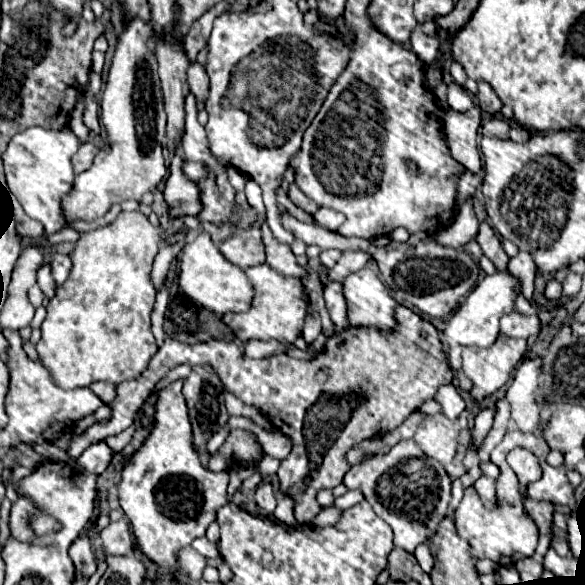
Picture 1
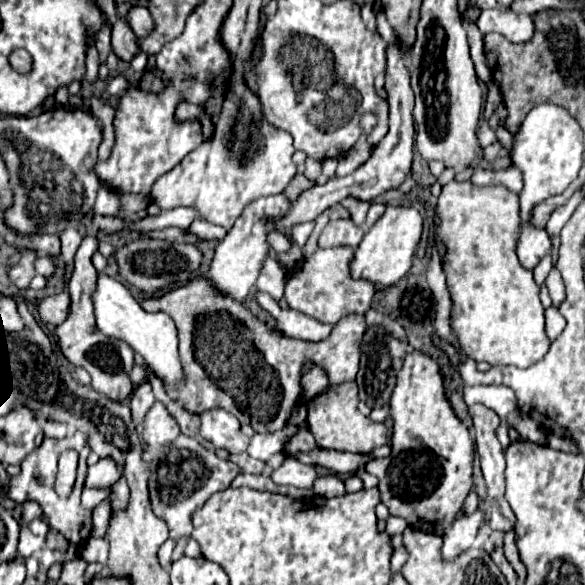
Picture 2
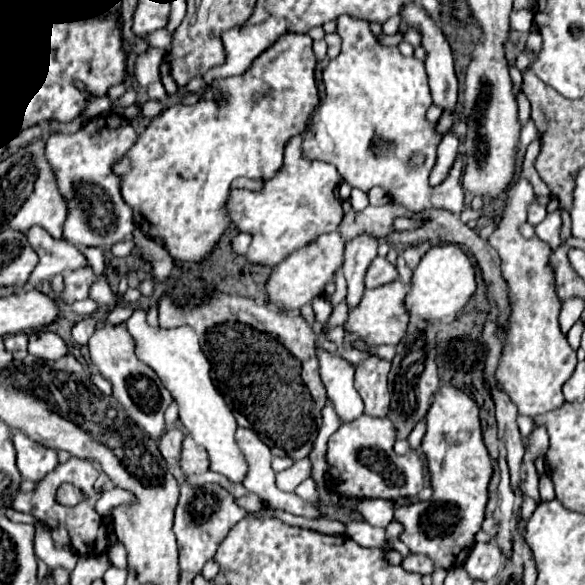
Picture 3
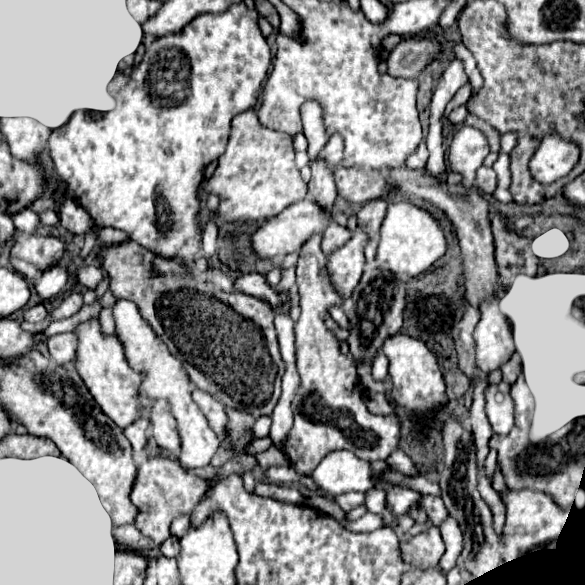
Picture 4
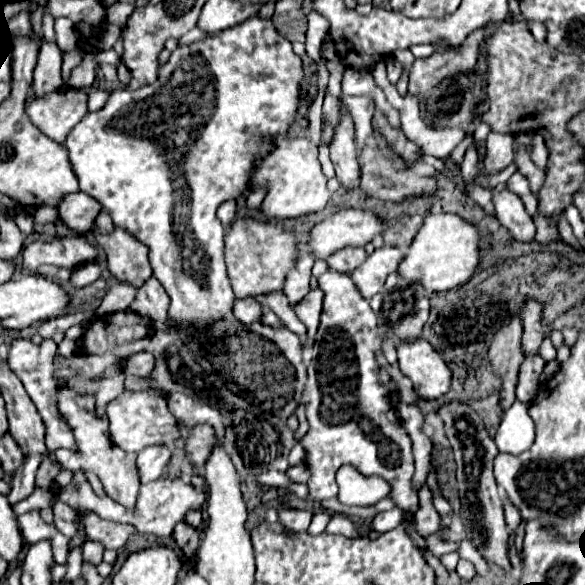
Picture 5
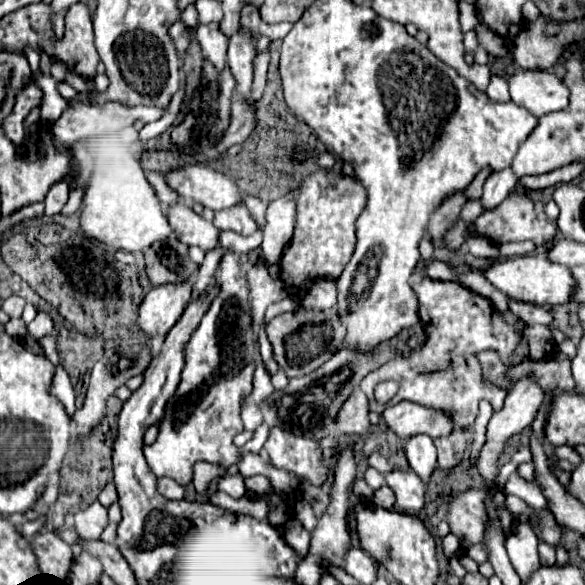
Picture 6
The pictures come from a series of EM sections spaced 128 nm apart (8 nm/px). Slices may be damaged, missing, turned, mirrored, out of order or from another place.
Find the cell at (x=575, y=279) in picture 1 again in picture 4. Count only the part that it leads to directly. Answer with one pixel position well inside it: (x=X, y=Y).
(x=45, y=251)

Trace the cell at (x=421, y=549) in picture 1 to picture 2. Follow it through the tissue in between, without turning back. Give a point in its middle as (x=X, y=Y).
(x=165, y=553)

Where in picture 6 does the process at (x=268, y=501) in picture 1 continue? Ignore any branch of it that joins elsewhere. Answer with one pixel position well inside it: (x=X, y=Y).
(x=166, y=487)

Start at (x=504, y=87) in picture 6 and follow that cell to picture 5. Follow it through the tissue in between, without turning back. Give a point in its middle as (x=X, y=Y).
(x=97, y=100)

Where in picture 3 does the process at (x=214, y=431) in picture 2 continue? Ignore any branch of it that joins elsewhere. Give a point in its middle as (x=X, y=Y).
(x=261, y=480)

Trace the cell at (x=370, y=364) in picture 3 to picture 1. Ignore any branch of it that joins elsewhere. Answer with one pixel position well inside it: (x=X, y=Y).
(x=368, y=381)

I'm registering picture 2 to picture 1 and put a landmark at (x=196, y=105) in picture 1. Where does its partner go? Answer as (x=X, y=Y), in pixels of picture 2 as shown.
(x=381, y=85)

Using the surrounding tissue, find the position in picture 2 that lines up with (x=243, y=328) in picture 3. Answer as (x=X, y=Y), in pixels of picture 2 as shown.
(x=212, y=296)

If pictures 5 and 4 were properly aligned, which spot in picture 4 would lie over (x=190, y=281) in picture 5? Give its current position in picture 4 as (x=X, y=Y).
(x=173, y=268)

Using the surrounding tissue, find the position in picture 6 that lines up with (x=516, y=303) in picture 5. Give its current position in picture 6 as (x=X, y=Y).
(x=64, y=261)

